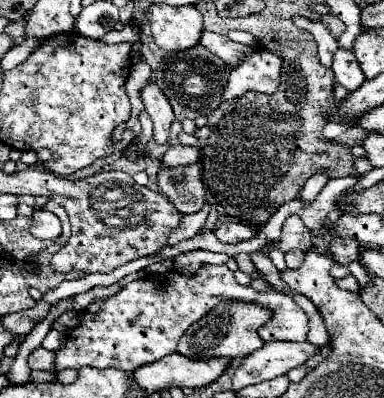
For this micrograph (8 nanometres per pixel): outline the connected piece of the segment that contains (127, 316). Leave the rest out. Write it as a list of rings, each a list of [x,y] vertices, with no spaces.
[[[203,264],[195,274],[181,274],[177,270],[169,270],[165,274],[149,274],[147,278],[129,282],[111,298],[91,302],[83,310],[81,324],[67,332],[65,346],[57,350],[55,372],[81,366],[99,370],[119,368],[131,372],[137,366],[155,362],[167,354],[173,354],[185,330],[221,302],[251,302],[271,310],[271,320],[259,328],[259,336],[265,342],[303,342],[307,338],[307,316],[289,294],[277,290],[257,292],[251,286],[241,286],[225,264]]]

